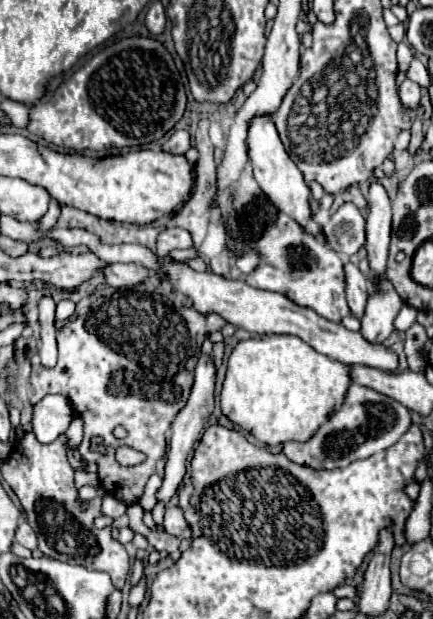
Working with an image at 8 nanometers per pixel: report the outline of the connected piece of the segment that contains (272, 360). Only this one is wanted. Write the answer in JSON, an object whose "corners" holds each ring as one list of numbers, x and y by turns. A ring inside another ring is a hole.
{"corners":[[268,336,268,338,248,338,238,342,228,360,228,372,222,386,220,408,242,430,250,432,264,444,284,444,284,442,306,442,310,440,318,426,330,418,346,398,346,390,352,384,350,366,318,354,306,342,296,336]]}

